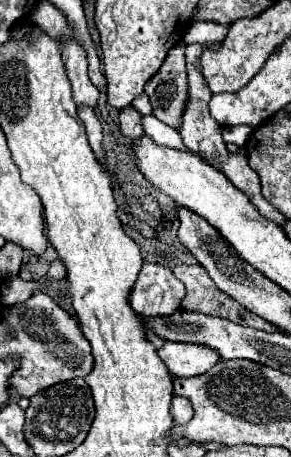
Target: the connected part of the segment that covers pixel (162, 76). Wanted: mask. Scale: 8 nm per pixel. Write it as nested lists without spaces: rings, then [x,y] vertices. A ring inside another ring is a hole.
[[[177,43],[165,57],[161,69],[147,81],[145,93],[151,99],[153,115],[179,129],[183,107],[187,101],[187,71],[185,71],[185,43]]]

